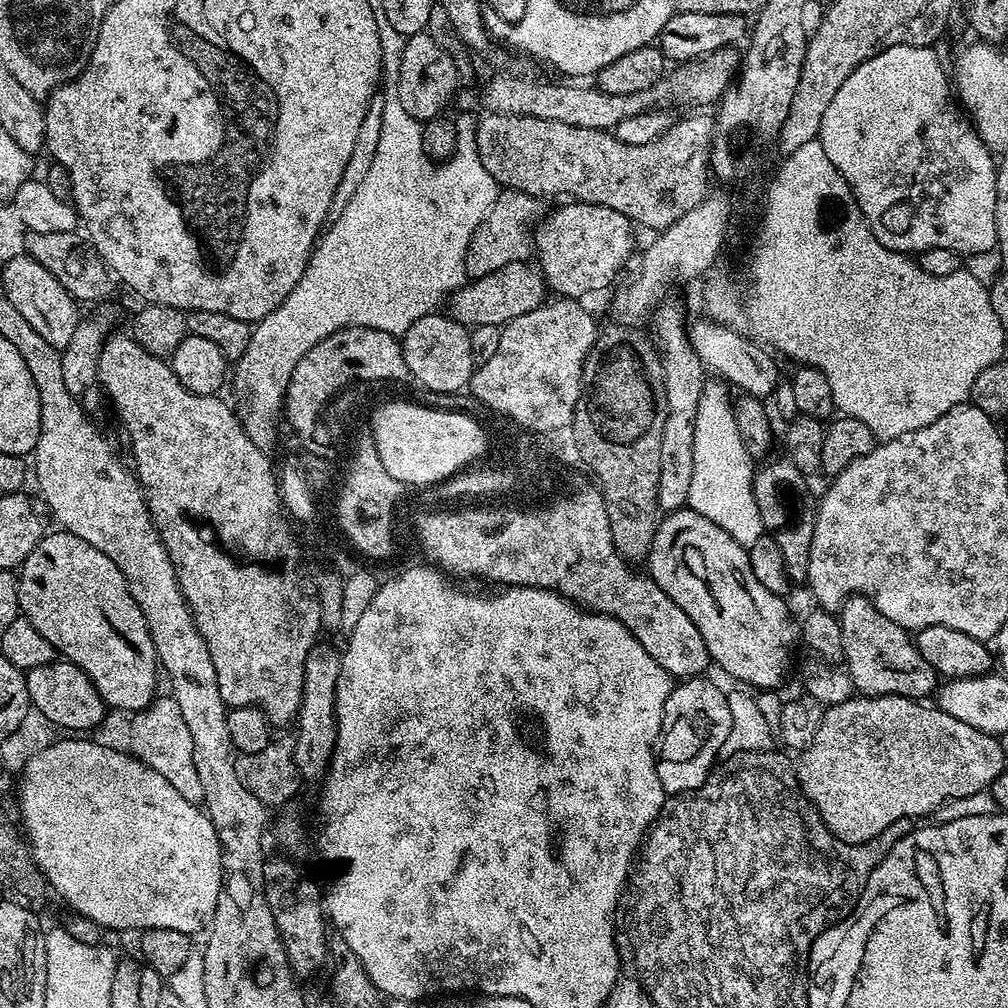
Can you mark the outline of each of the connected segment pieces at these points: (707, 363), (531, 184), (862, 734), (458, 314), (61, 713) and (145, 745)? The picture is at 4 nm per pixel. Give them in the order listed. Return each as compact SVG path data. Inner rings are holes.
M711 318L696 321L693 319L687 331L689 342L704 368L711 373L718 372L721 381L727 382L733 389L740 388L736 390L750 396L768 398L773 395L775 388L780 384L782 373L776 365L777 357L771 351L765 350L741 332L736 332L731 326L717 324Z
M484 114L481 115L481 117L480 125L476 128L476 141L474 141L478 158L482 162L482 166L485 170L496 179L497 185L503 186L505 189L513 192L525 192L526 195L537 198L543 198L543 196L564 196L560 198L571 198L576 202L606 206L610 210L618 210L622 215L639 225L639 227L641 224L644 228L656 228L655 230L669 228L671 224L678 222L678 218L682 218L682 214L688 213L689 210L694 210L694 206L698 206L704 200L704 197L709 195L710 187L708 188L708 176L710 177L710 165L714 147L714 120L711 115L692 116L689 120L678 121L677 124L675 121L658 139L654 142L646 142L642 146L630 146L626 142L622 142L615 134L608 130L566 126L566 122L552 122L546 118L498 116L495 114Z
M854 694L849 700L829 704L823 709L823 720L818 726L817 733L813 740L799 753L800 761L796 764L794 779L809 805L814 809L818 819L828 827L836 840L841 845L848 844L867 844L876 836L884 836L887 828L891 824L896 824L899 820L904 820L907 816L926 816L931 817L936 808L942 806L948 800L966 798L970 794L987 789L992 781L1006 770L1006 753L1002 750L1000 743L987 732L974 730L974 726L966 726L966 722L958 722L958 718L950 718L938 706L927 708L927 703L919 700L912 700L909 696L866 696Z
M524 262L502 266L502 270L494 270L494 274L486 274L482 278L461 284L451 293L446 304L447 311L453 320L465 326L477 324L503 326L522 314L530 314L530 310L545 303L546 281L535 267L532 269L527 268L528 266Z
M57 662L38 666L26 673L28 699L31 707L38 709L50 725L65 728L68 734L88 734L104 720L106 705L98 690L92 685L92 677L82 671L77 664Z
M171 695L162 696L153 699L148 707L131 717L132 725L128 728L131 755L150 766L150 770L162 774L162 778L166 778L166 782L186 798L186 802L203 805L202 782L198 778L198 769L194 767L194 742L190 738L190 730L182 718L178 702Z

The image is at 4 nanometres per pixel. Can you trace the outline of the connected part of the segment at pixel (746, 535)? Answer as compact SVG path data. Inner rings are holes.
M724 382L705 383L698 398L697 414L693 422L693 473L690 479L687 507L693 508L702 518L710 518L714 526L722 526L734 542L750 549L766 529L758 514L752 493L754 461L749 456L734 422L734 400Z

